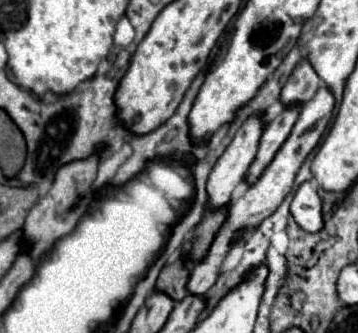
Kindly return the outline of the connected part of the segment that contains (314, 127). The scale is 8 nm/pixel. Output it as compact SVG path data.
M321 86L315 92L315 96L301 106L299 118L297 118L297 122L295 122L289 138L279 148L279 152L275 154L275 158L271 160L271 164L263 170L263 174L259 176L259 180L253 182L251 185L246 182L240 182L237 185L235 195L234 197L232 195L230 200L229 216L227 216L225 224L221 226L221 230L217 232L217 236L215 236L215 240L213 240L213 244L209 248L207 258L201 260L199 264L195 264L193 270L191 270L191 280L187 284L187 288L189 288L191 294L205 294L215 284L217 274L221 270L221 264L227 258L233 240L241 238L247 232L247 228L249 228L249 226L245 226L245 222L263 222L267 216L271 216L277 210L277 206L283 202L283 198L291 192L293 180L295 180L301 164L305 162L305 158L309 156L309 152L317 146L321 134L325 132L327 124L331 122L333 108L335 108L335 96L333 96L333 92L327 86Z

